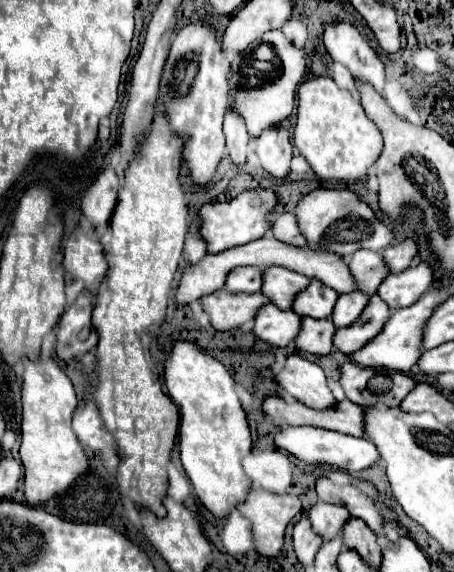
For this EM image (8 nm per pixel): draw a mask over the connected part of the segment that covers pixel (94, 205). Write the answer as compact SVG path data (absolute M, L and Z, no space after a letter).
M107 166L83 196L81 210L99 234L103 234L109 226L111 214L117 206L117 194L119 194L119 178L115 176L115 170Z

